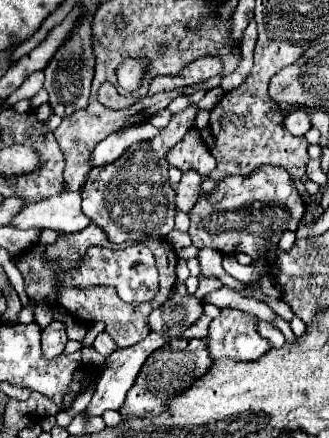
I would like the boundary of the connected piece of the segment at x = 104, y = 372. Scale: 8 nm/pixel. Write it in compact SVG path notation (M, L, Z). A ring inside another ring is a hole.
M151 332L145 340L137 342L135 346L115 350L115 352L105 360L105 364L99 368L99 380L97 380L97 384L95 384L97 390L95 390L95 396L93 396L91 404L87 406L87 412L89 412L91 416L101 416L105 410L121 410L121 408L123 408L123 402L125 402L125 396L127 396L127 392L131 390L131 386L133 386L133 382L135 382L135 378L137 378L137 374L139 374L143 362L147 360L147 356L149 356L151 352L155 352L157 348L161 348L167 340L169 340L169 336Z

